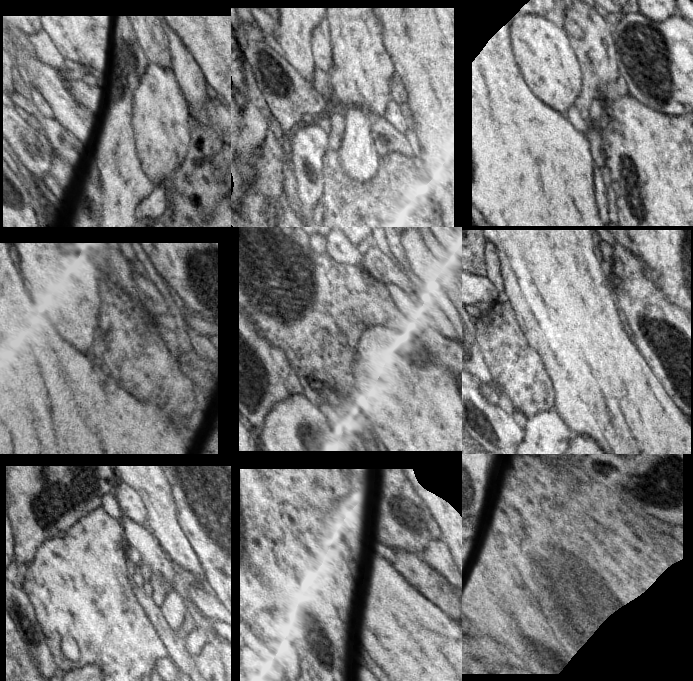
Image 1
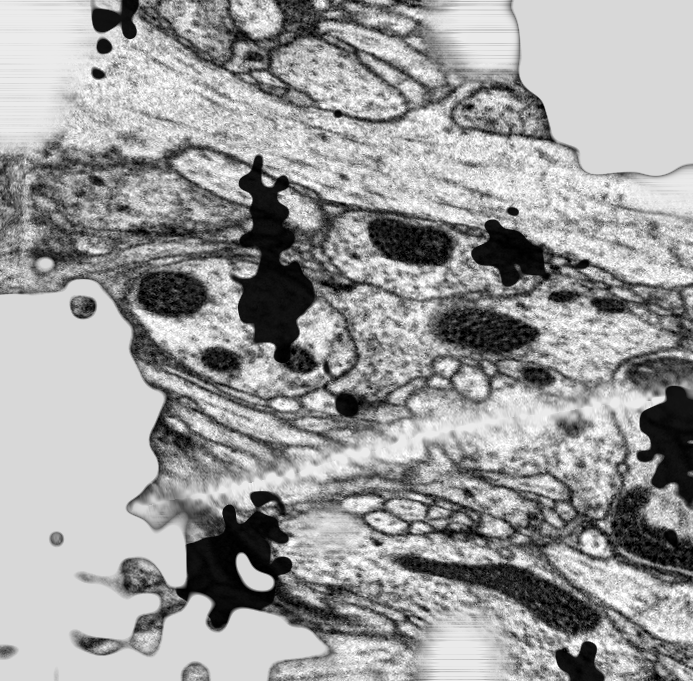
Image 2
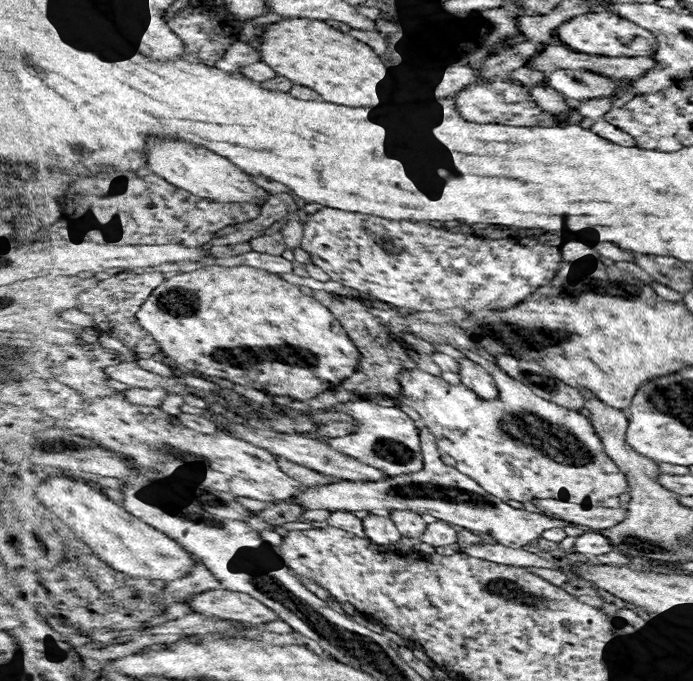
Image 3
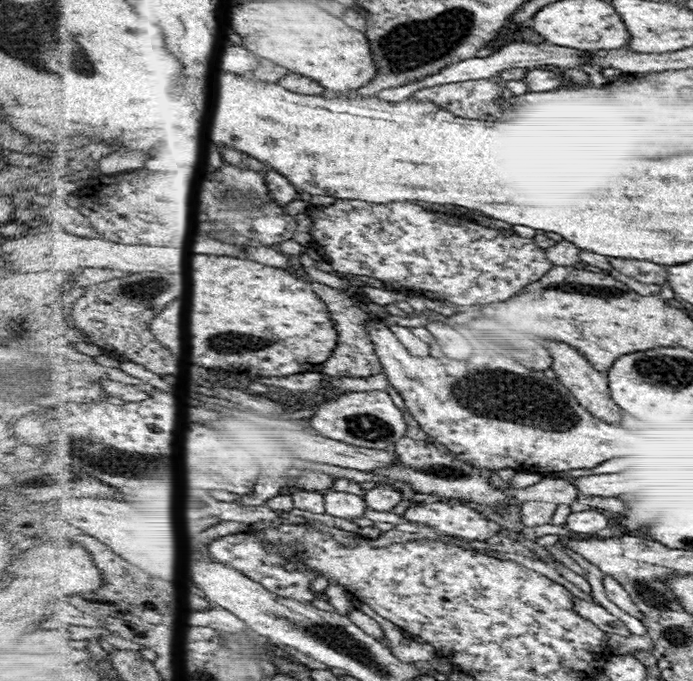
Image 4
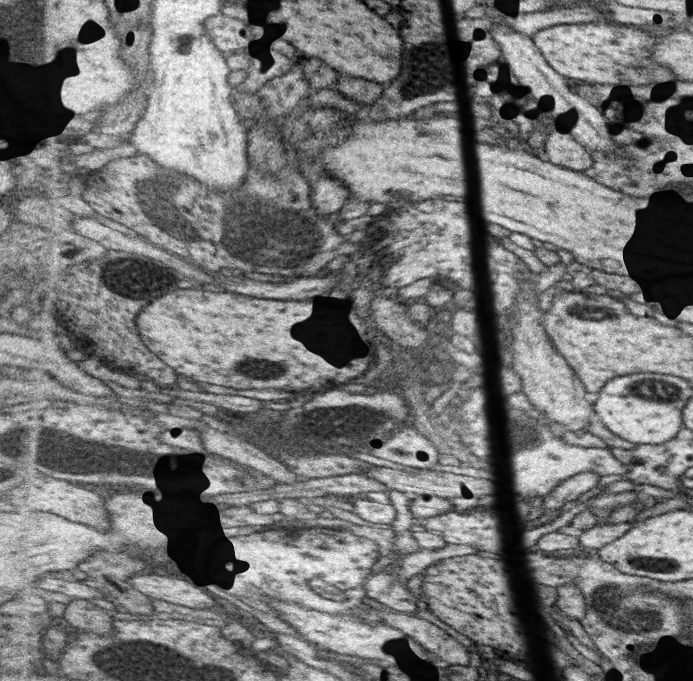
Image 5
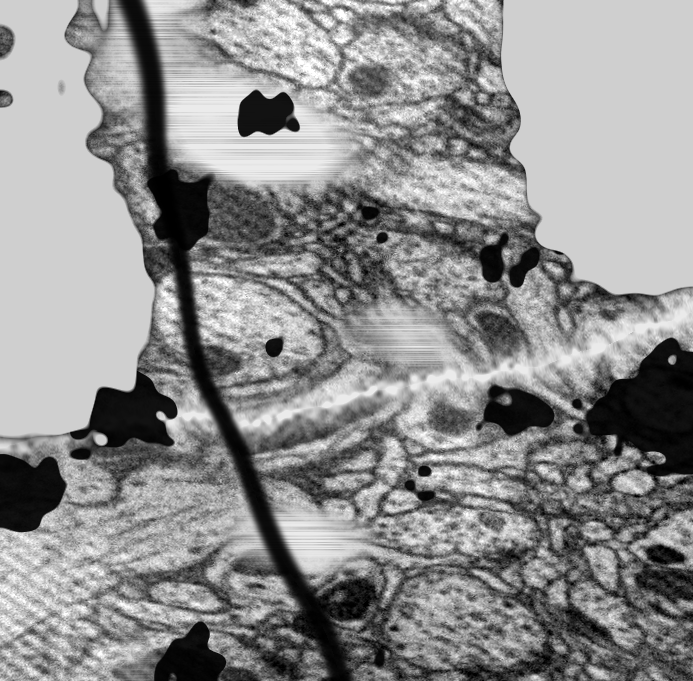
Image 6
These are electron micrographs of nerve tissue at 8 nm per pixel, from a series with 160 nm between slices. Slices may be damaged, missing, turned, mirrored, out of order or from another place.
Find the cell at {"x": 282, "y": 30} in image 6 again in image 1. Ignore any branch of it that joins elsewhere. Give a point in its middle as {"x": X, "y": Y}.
{"x": 362, "y": 66}

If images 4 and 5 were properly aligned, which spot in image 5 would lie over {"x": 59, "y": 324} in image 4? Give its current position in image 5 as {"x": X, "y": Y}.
{"x": 53, "y": 303}

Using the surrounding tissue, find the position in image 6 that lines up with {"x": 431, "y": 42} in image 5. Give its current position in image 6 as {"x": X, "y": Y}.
{"x": 376, "y": 52}

